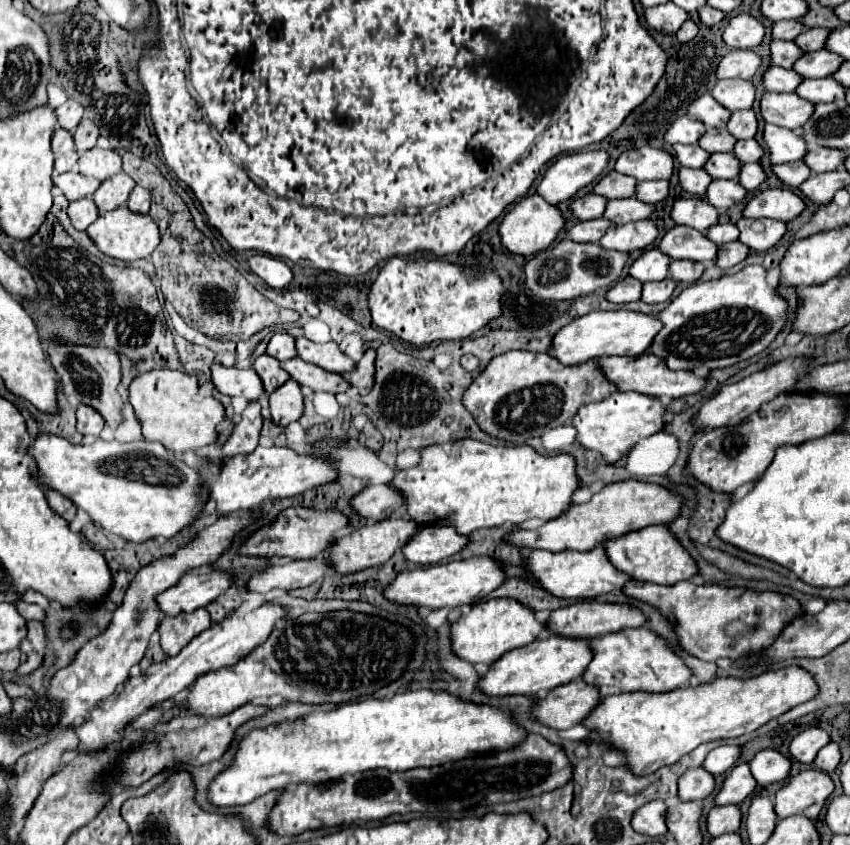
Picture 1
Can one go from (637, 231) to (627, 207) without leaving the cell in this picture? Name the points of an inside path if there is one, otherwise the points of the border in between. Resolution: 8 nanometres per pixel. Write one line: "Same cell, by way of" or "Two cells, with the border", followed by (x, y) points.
Two cells, with the border (615, 225), (621, 226), (632, 222), (639, 222), (640, 220), (651, 219)

